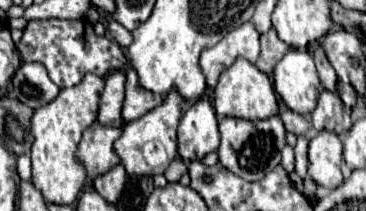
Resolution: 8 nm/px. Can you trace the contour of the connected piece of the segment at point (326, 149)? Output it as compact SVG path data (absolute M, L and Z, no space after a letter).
M321 130L309 140L309 176L327 188L337 188L343 182L341 156L343 146L335 132Z

